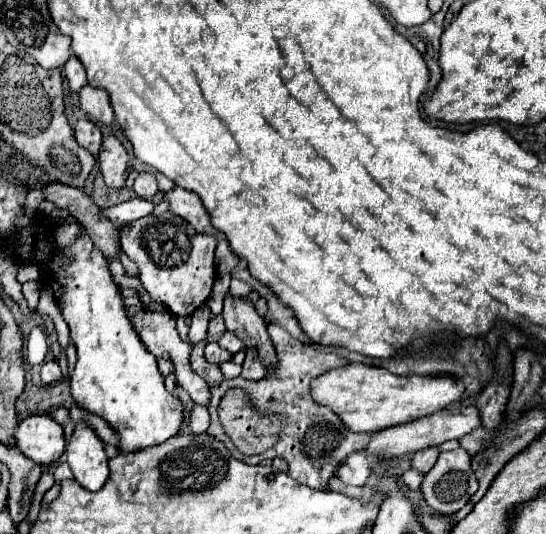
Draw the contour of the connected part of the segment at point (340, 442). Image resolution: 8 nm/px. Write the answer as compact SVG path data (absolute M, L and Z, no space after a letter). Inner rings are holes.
M271 321L267 325L267 333L275 345L275 353L279 357L279 365L275 365L275 377L263 377L263 381L247 381L241 375L235 379L225 379L223 383L219 383L219 387L211 387L211 401L209 401L209 413L211 413L211 425L207 429L209 435L213 435L215 439L223 441L227 445L227 449L241 461L245 463L259 463L263 459L275 459L275 457L283 457L289 463L289 475L311 487L311 489L329 489L327 479L335 477L335 469L339 469L339 465L343 465L343 461L347 461L347 457L351 453L365 453L367 441L371 441L371 433L353 433L351 429L343 427L343 421L339 421L339 417L327 409L327 405L319 405L313 397L311 397L311 381L313 377L319 377L323 373L327 373L329 369L341 367L345 365L345 359L337 353L321 353L315 351L311 345L301 343L297 339L293 339L279 323ZM231 387L241 387L245 391L249 391L249 395L253 397L255 407L263 409L263 411L283 411L285 413L285 425L283 425L283 439L269 451L255 455L255 457L243 457L243 453L233 445L233 441L225 435L223 427L219 421L217 405L219 399L223 397L223 393Z

